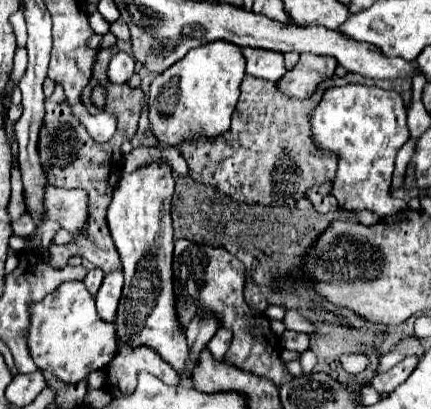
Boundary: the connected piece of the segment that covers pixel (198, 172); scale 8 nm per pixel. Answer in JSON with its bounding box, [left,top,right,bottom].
[182,74,412,208]

